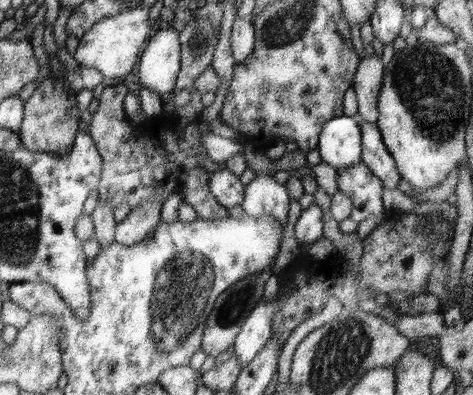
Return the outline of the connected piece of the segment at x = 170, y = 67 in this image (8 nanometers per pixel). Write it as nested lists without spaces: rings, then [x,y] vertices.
[[[171,24],[168,28],[162,29],[152,37],[147,48],[140,55],[139,68],[136,74],[139,77],[139,85],[143,85],[152,91],[163,96],[175,88],[177,77],[181,68],[181,44],[179,41],[179,28]]]

